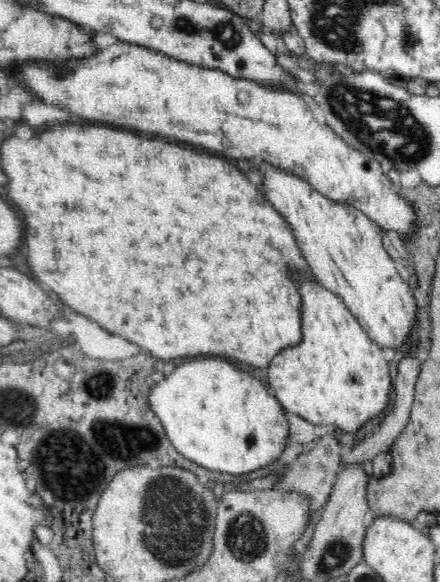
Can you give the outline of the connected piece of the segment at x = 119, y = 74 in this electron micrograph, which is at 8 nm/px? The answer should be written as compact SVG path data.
M119 41L112 45L100 50L96 50L92 55L86 57L86 59L72 59L66 63L66 67L53 67L51 63L22 63L20 65L20 71L16 73L16 77L20 79L20 83L24 83L24 87L28 87L32 91L32 95L36 95L38 99L42 99L46 105L52 105L52 107L58 107L58 109L64 109L72 115L80 115L84 119L96 119L96 121L106 121L106 123L116 123L116 125L126 125L126 127L132 127L140 129L140 131L147 131L152 134L163 135L166 137L174 137L174 139L180 139L180 141L186 141L187 143L194 143L194 145L200 145L200 147L206 147L212 151L218 151L224 153L226 157L235 157L241 160L251 160L253 162L268 162L273 166L276 166L282 170L292 172L300 178L304 178L306 182L312 185L314 190L322 193L325 197L328 197L335 203L348 203L353 205L355 209L362 211L364 215L368 216L379 230L386 230L393 235L395 239L398 239L404 233L412 235L414 229L416 229L416 215L414 209L410 209L410 205L406 203L406 200L400 197L399 193L396 193L390 188L390 180L384 169L382 169L381 163L375 159L366 157L364 153L358 151L355 147L345 143L328 125L324 123L317 123L314 120L314 115L310 111L310 107L306 105L304 99L291 91L275 91L274 87L267 87L260 83L254 83L252 81L233 81L230 75L218 71L216 69L203 69L202 67L190 65L173 59L172 57L162 54L156 50L145 48L136 44Z

